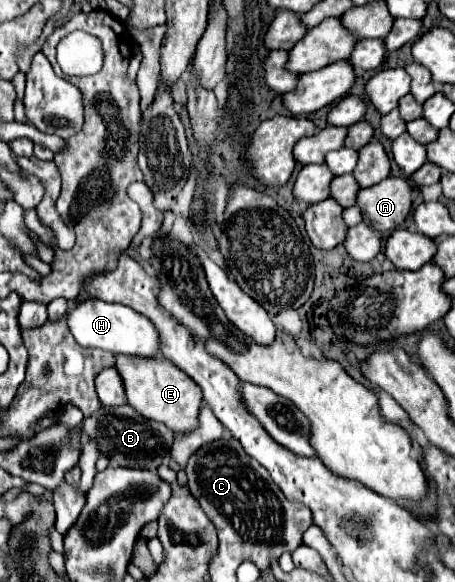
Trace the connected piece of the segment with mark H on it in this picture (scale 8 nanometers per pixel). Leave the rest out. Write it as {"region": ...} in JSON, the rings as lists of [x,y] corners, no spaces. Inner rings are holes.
{"region":[[[77,299],[69,303],[67,311],[67,327],[75,341],[81,347],[97,347],[111,353],[123,355],[139,355],[139,357],[155,357],[159,355],[159,335],[153,323],[135,313],[131,307],[123,307],[119,303],[107,303],[99,299]]]}

